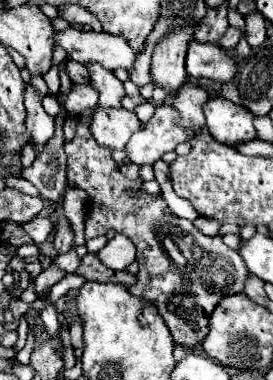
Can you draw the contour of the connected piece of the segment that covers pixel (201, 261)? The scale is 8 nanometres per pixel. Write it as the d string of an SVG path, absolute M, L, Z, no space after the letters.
M85 110L79 116L79 126L77 126L77 136L73 142L65 144L65 152L67 152L67 178L83 188L89 194L89 214L85 218L85 238L95 238L95 236L103 236L107 230L115 230L121 232L125 236L129 236L129 240L137 246L137 262L139 262L139 272L137 272L137 284L129 286L129 292L135 296L141 296L145 300L151 300L159 314L163 316L167 328L173 334L173 342L185 348L193 348L197 346L209 330L209 316L211 310L217 306L217 302L223 296L229 294L237 294L243 292L243 282L249 276L243 258L239 256L237 250L231 250L229 246L223 244L221 236L205 236L201 234L189 220L183 220L179 216L175 216L169 206L165 204L165 200L161 196L149 196L149 194L135 194L129 196L127 190L137 190L141 186L143 180L131 182L127 180L119 170L115 160L111 158L111 150L109 148L101 148L95 138L89 132L89 114L93 110Z

